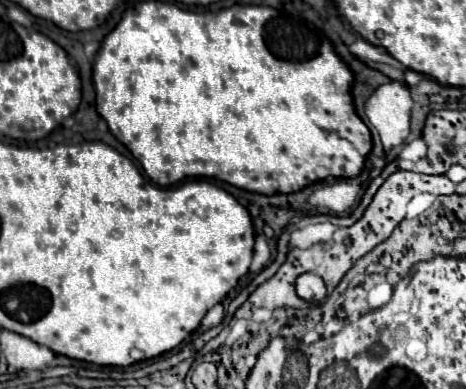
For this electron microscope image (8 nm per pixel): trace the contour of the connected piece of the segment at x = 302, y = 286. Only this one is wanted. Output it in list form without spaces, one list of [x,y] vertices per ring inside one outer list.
[[[303,273],[297,277],[297,295],[305,301],[323,301],[327,295],[327,289],[319,275]]]

